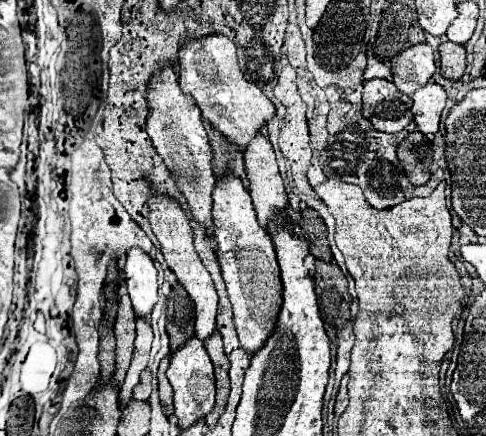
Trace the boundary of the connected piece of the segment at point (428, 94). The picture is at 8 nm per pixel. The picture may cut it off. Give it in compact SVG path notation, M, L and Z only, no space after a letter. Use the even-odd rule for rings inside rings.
M429 81L413 95L413 117L417 121L417 129L431 137L439 129L439 117L447 103L447 93L441 85Z

